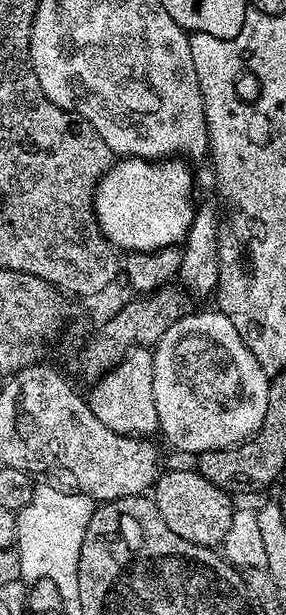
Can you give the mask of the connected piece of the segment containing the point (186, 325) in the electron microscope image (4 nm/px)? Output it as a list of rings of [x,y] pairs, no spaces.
[[[204,310],[201,314],[189,312],[172,321],[152,350],[154,408],[160,421],[159,433],[164,433],[170,445],[191,456],[205,454],[207,450],[225,450],[251,438],[266,416],[269,375],[264,373],[258,360],[254,360],[242,336],[238,336],[238,328],[230,324],[227,316],[212,310]]]

